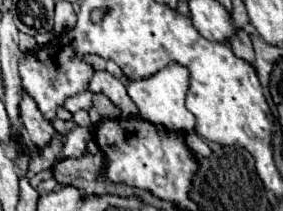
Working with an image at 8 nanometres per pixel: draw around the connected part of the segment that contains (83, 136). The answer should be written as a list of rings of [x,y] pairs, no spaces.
[[[71,131],[67,136],[67,142],[58,159],[81,157],[87,145],[87,141],[88,136],[86,133]]]

